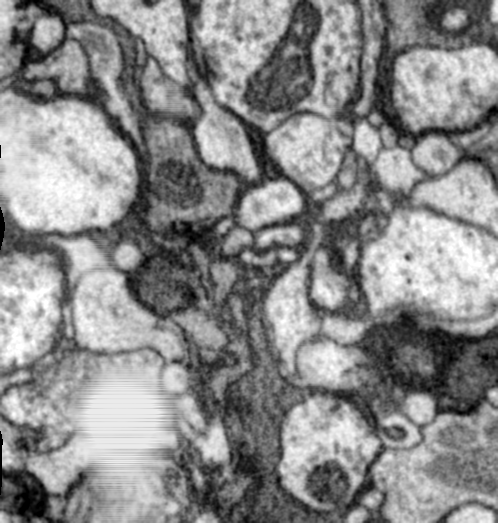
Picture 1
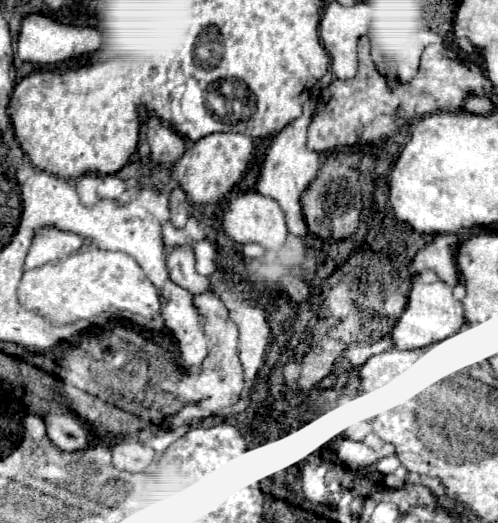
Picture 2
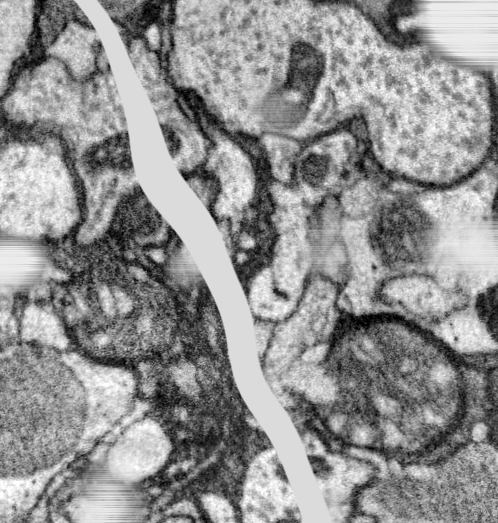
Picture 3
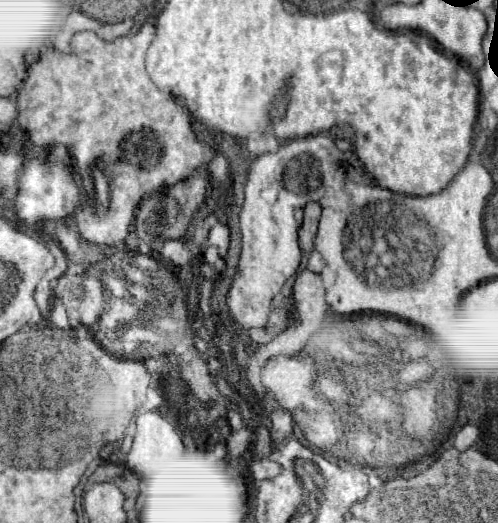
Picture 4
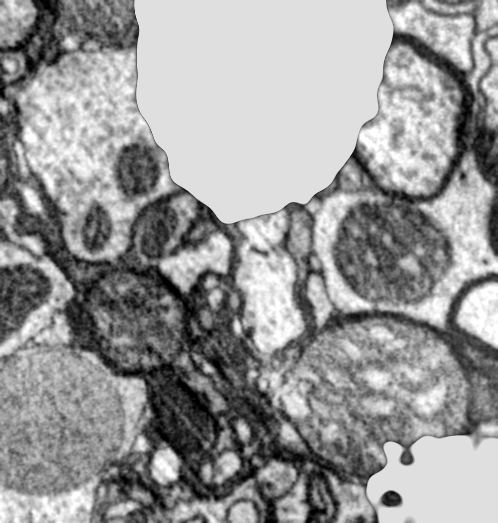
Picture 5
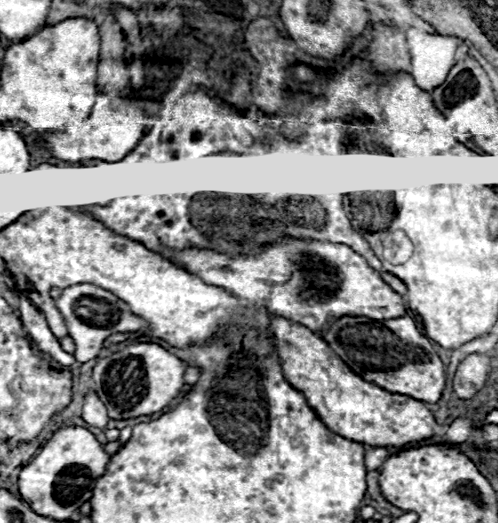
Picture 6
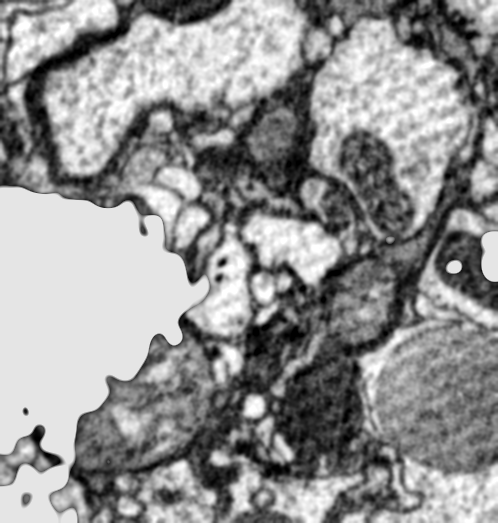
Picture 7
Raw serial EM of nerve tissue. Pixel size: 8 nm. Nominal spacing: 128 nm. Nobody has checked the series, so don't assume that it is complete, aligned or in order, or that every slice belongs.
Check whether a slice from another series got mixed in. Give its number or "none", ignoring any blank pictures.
6

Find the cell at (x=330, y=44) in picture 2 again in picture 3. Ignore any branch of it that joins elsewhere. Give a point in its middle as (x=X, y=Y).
(x=152, y=34)

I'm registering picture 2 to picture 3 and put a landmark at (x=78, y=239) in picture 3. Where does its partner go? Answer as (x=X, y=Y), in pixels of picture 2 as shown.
(x=400, y=220)

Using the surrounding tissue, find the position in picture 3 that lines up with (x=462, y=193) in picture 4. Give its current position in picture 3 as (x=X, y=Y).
(x=482, y=185)

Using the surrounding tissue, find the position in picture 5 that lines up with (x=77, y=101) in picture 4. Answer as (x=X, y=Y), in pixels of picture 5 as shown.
(x=69, y=121)

